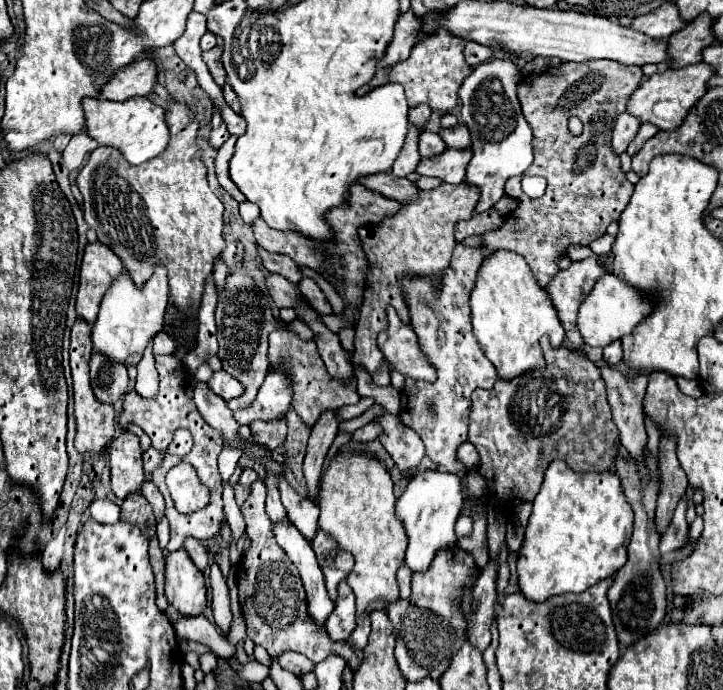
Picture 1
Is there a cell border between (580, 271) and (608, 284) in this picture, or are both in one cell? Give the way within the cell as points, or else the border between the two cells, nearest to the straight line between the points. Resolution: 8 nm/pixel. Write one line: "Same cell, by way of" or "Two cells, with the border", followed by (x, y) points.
Two cells, with the border (583, 344), (583, 338), (577, 327), (579, 303), (586, 298), (591, 287), (594, 287), (594, 284), (598, 281), (598, 278), (611, 271)

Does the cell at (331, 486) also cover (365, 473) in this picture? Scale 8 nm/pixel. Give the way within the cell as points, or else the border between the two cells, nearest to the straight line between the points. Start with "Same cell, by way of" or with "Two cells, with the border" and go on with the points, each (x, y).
Same cell, by way of (348, 485)

